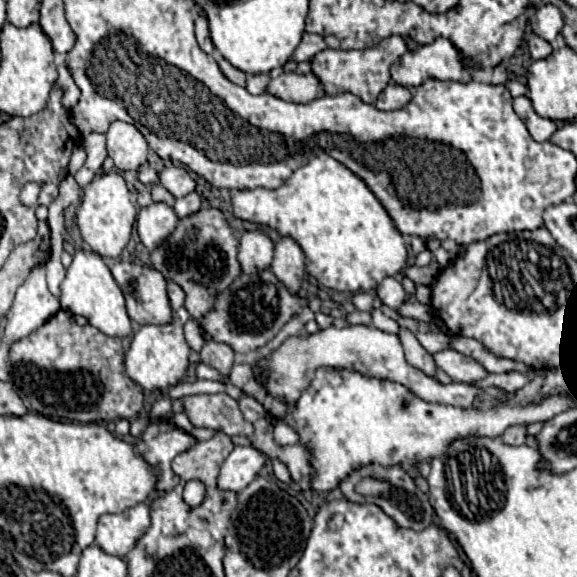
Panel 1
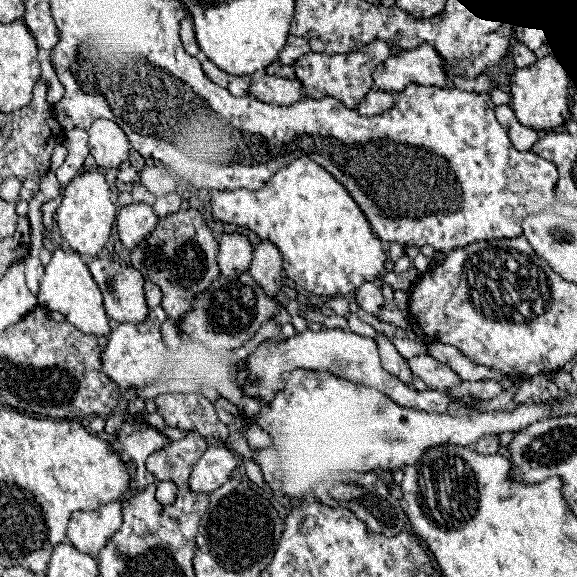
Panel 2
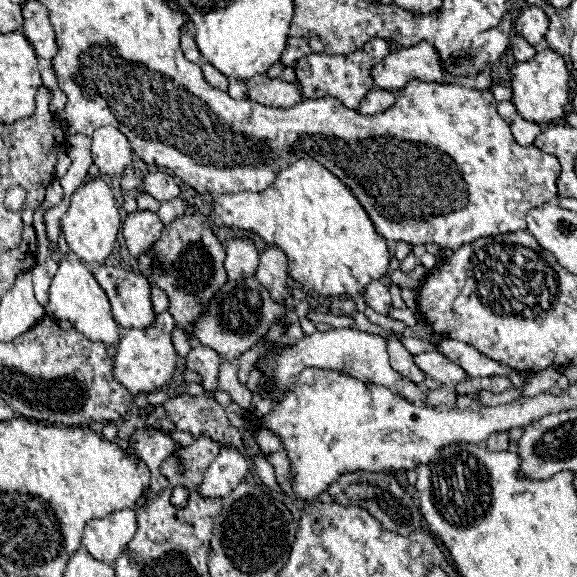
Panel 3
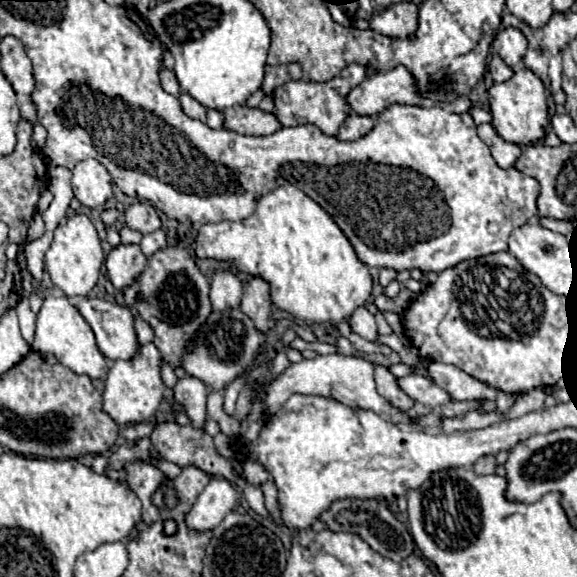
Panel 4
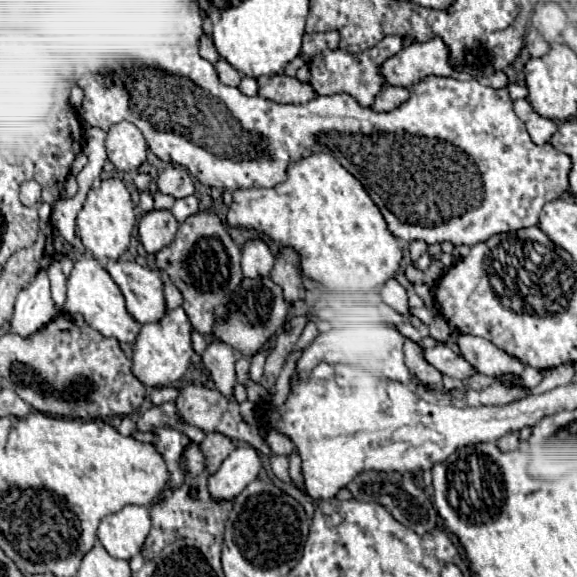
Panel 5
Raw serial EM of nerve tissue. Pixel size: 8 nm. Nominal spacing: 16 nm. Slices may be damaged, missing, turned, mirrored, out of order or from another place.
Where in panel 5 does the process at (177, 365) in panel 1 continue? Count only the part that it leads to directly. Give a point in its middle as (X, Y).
(162, 353)

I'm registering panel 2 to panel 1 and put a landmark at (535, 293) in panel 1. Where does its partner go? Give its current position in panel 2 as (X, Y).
(513, 302)

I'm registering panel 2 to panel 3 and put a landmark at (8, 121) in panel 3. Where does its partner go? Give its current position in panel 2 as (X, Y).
(6, 111)

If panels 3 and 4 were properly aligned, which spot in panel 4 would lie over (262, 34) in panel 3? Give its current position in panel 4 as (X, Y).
(240, 63)

